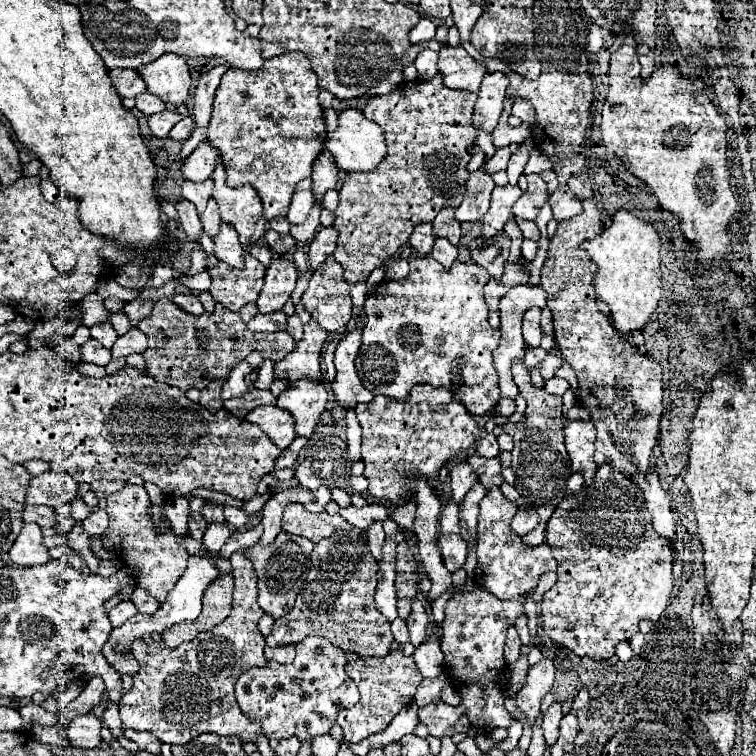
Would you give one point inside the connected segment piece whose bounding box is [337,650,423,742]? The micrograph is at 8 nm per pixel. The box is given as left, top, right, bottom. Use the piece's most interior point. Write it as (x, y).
(388, 684)

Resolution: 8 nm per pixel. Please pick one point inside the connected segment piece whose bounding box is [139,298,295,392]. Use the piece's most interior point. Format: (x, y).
(185, 351)

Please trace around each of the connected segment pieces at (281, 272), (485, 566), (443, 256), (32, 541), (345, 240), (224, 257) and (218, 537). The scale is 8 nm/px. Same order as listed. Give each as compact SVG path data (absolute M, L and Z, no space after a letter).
M285 256L273 258L273 262L267 266L265 284L257 298L259 312L271 314L275 310L281 310L285 306L285 302L291 298L295 282L297 282L295 264Z
M499 488L489 490L479 502L479 542L475 548L477 568L475 568L475 584L485 586L487 592L499 598L519 598L525 592L533 590L539 582L539 576L551 570L557 570L557 562L547 544L537 548L529 548L523 544L519 536L511 530L511 520L515 516L515 504L501 494Z
M437 238L431 258L435 258L437 262L441 262L445 268L451 268L451 264L457 260L457 246L453 246L449 240Z
M25 524L15 544L9 550L9 558L17 566L39 566L49 562L49 550L43 546L43 534L37 524Z
M441 74L431 80L403 82L391 94L373 96L363 108L363 116L377 122L385 132L387 154L381 164L371 172L349 172L345 176L343 188L339 190L339 206L335 210L333 228L339 232L337 248L333 258L341 264L343 276L349 286L367 280L369 274L385 264L399 248L409 242L409 234L421 222L433 222L441 208L457 208L465 194L465 184L469 180L467 164L471 160L467 148L475 144L477 130L471 126L471 114L477 94L449 90L441 82Z
M221 222L217 236L213 236L213 244L215 244L213 254L221 262L225 262L225 264L229 264L233 268L243 266L243 246L239 244L237 232L235 232L235 228L231 224Z
M211 523L208 525L204 537L203 544L211 553L217 553L228 540L231 532L228 524Z

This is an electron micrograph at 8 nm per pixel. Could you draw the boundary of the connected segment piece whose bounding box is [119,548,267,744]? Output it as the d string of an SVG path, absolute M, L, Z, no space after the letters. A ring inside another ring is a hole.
M239 548L231 556L231 574L235 578L233 610L219 626L177 648L161 648L165 646L161 642L145 642L143 646L143 640L131 646L131 652L139 662L139 672L133 676L133 688L123 694L119 704L125 728L147 730L167 744L187 744L203 732L239 736L243 742L255 740L261 734L261 724L237 708L233 694L233 686L241 672L267 662L263 654L265 640L257 628L257 622L263 616L263 610L257 604L257 574L251 560L245 556L245 550L247 548ZM151 662L159 666L159 670L155 668L155 672L149 672L145 666Z

